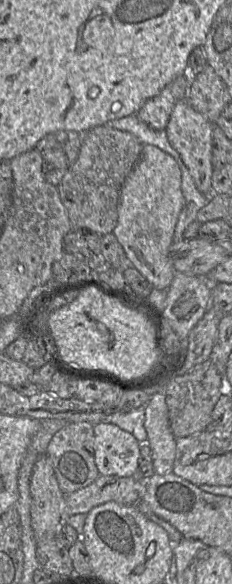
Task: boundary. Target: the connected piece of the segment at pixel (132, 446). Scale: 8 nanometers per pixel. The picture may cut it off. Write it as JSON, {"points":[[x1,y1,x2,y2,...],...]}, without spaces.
{"points":[[101,422,94,426,94,458,101,476,138,475,140,444,129,432]]}

